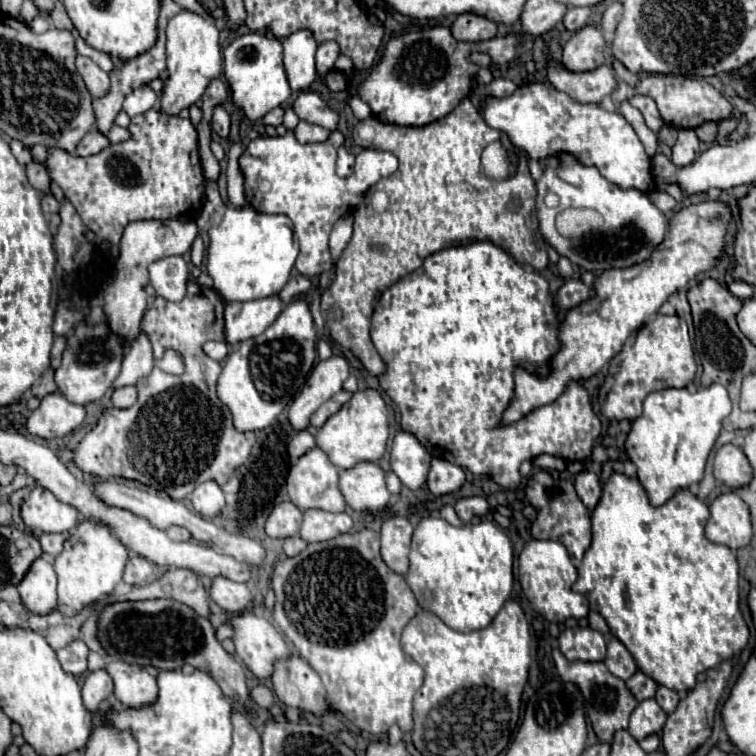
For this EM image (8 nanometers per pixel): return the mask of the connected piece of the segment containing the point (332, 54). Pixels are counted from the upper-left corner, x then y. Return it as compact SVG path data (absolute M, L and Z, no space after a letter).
M325 41L317 49L317 73L325 75L333 69L335 61L339 57L339 47L335 41Z

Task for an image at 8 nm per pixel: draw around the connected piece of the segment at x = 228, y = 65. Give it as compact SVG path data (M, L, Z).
M249 33L235 37L223 51L223 73L231 87L231 99L237 109L241 109L247 119L263 119L273 107L283 105L291 97L291 87L283 69L283 47L281 41L269 35Z

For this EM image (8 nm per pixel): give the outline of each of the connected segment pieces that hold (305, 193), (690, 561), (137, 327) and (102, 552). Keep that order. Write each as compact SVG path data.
M289 129L283 137L277 135L253 139L239 157L239 167L245 177L245 197L249 205L255 211L267 215L287 215L293 221L293 231L301 247L295 267L301 275L307 277L317 277L335 265L329 253L329 233L333 225L343 215L353 213L371 185L397 171L395 155L363 149L357 155L353 175L341 179L335 168L338 149L343 144L344 137L338 130L333 131L323 143L299 143L295 133Z
M613 473L611 479L605 483L603 487L603 495L597 503L597 507L593 509L591 513L591 521L593 521L593 543L591 547L585 551L585 557L583 557L583 563L579 567L579 579L575 581L573 585L573 591L581 593L587 597L589 605L591 607L597 607L599 613L605 617L611 633L629 649L629 653L633 655L637 667L649 675L653 681L657 681L659 685L665 685L669 689L675 689L677 693L687 693L695 687L695 677L697 673L705 671L705 669L711 669L711 667L717 667L721 661L725 659L731 659L733 655L741 653L749 641L749 627L743 619L743 613L739 609L739 565L737 565L737 559L735 555L731 553L729 547L725 545L715 545L711 543L705 533L703 533L703 527L709 519L709 509L705 503L701 503L689 489L683 489L679 493L675 493L665 505L661 507L651 507L649 505L649 499L647 499L647 493L645 489L641 487L641 483L637 479L629 479L625 475L619 475L619 473Z
M169 219L169 221L135 221L129 223L123 237L121 237L121 251L119 251L119 261L113 265L111 271L111 283L105 283L105 317L109 319L109 327L125 339L125 343L133 343L139 333L141 333L141 319L147 309L147 267L169 255L183 255L191 251L191 245L195 237L199 235L199 227L193 221L179 221L179 219Z
M81 521L77 529L71 531L71 537L65 541L63 551L55 557L53 567L59 577L59 603L57 611L63 615L77 615L99 597L113 593L115 585L121 581L123 567L127 563L127 547L119 543L105 525L95 525Z

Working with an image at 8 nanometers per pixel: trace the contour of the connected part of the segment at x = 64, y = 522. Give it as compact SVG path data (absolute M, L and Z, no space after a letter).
M37 485L21 505L25 525L41 533L67 533L77 525L77 511L53 497L51 491Z

